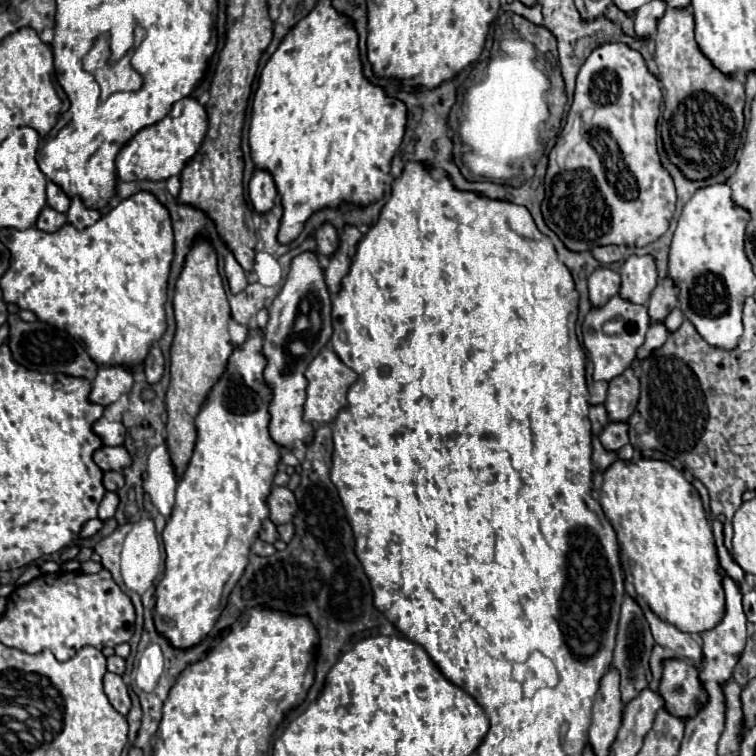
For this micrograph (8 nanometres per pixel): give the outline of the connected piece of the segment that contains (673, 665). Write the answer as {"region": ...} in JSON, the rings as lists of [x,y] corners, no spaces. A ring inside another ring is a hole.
{"region":[[[669,659],[663,665],[659,693],[665,699],[665,709],[677,717],[691,717],[699,711],[699,703],[707,699],[697,679],[697,669],[681,659]]]}

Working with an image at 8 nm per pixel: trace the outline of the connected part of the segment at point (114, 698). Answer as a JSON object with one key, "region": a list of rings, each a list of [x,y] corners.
{"region":[[[107,673],[103,677],[103,685],[105,685],[105,693],[109,697],[109,703],[121,713],[121,715],[129,715],[131,711],[131,697],[129,697],[129,689],[123,683],[123,679],[115,673]]]}

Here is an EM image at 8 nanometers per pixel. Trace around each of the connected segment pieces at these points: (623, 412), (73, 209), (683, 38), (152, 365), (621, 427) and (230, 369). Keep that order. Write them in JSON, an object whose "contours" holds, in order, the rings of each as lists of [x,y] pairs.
{"contours":[[[[629,367],[621,375],[609,381],[609,391],[607,391],[607,401],[605,401],[609,419],[627,421],[629,415],[635,411],[637,399],[639,399],[639,379]]],[[[73,197],[73,199],[71,199],[71,207],[69,207],[69,211],[67,211],[67,219],[69,219],[71,225],[75,225],[75,227],[79,227],[79,229],[81,229],[81,227],[89,227],[89,225],[93,225],[99,217],[101,217],[99,211],[87,207],[81,197]]],[[[669,7],[657,23],[655,61],[665,87],[665,111],[661,137],[669,159],[685,177],[699,181],[729,167],[743,131],[745,83],[719,71],[695,41],[695,19],[689,9]]],[[[153,345],[147,359],[143,361],[143,371],[145,371],[147,383],[157,383],[163,375],[163,369],[165,369],[165,361],[163,361],[161,349],[157,345]]],[[[609,421],[609,423],[603,427],[601,435],[599,435],[601,445],[603,445],[605,449],[609,449],[609,451],[621,449],[623,445],[629,443],[627,431],[629,431],[629,425],[627,425],[627,423],[623,423],[623,421]]],[[[261,327],[249,329],[245,343],[233,347],[223,375],[209,391],[195,417],[197,443],[193,457],[177,483],[175,507],[163,529],[163,545],[167,553],[165,577],[161,579],[155,593],[155,627],[167,639],[171,639],[175,647],[197,645],[213,629],[227,603],[227,595],[247,567],[251,543],[257,539],[263,519],[269,517],[267,499],[273,489],[273,477],[281,463],[281,445],[277,445],[269,435],[269,403],[273,399],[273,387],[263,379],[263,369],[267,367],[263,341],[265,331]]]]}

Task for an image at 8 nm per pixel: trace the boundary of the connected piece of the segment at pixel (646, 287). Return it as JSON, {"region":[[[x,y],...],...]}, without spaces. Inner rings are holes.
{"region":[[[631,255],[619,269],[621,291],[625,299],[633,303],[647,303],[651,291],[657,285],[657,265],[653,255]]]}

